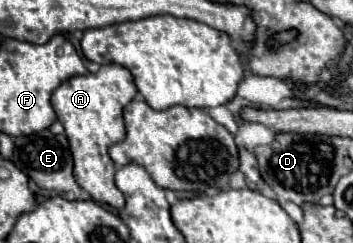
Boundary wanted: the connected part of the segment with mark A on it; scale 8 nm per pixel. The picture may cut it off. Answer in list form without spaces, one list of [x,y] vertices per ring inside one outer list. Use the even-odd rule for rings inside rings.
[[[106,63],[100,67],[98,73],[72,77],[52,93],[52,107],[58,115],[58,121],[66,129],[66,137],[74,157],[76,183],[84,191],[88,191],[96,203],[106,203],[114,209],[124,207],[124,195],[120,189],[116,189],[116,167],[108,155],[108,147],[124,141],[126,129],[122,111],[134,99],[134,95],[134,79],[130,71],[118,63]]]

